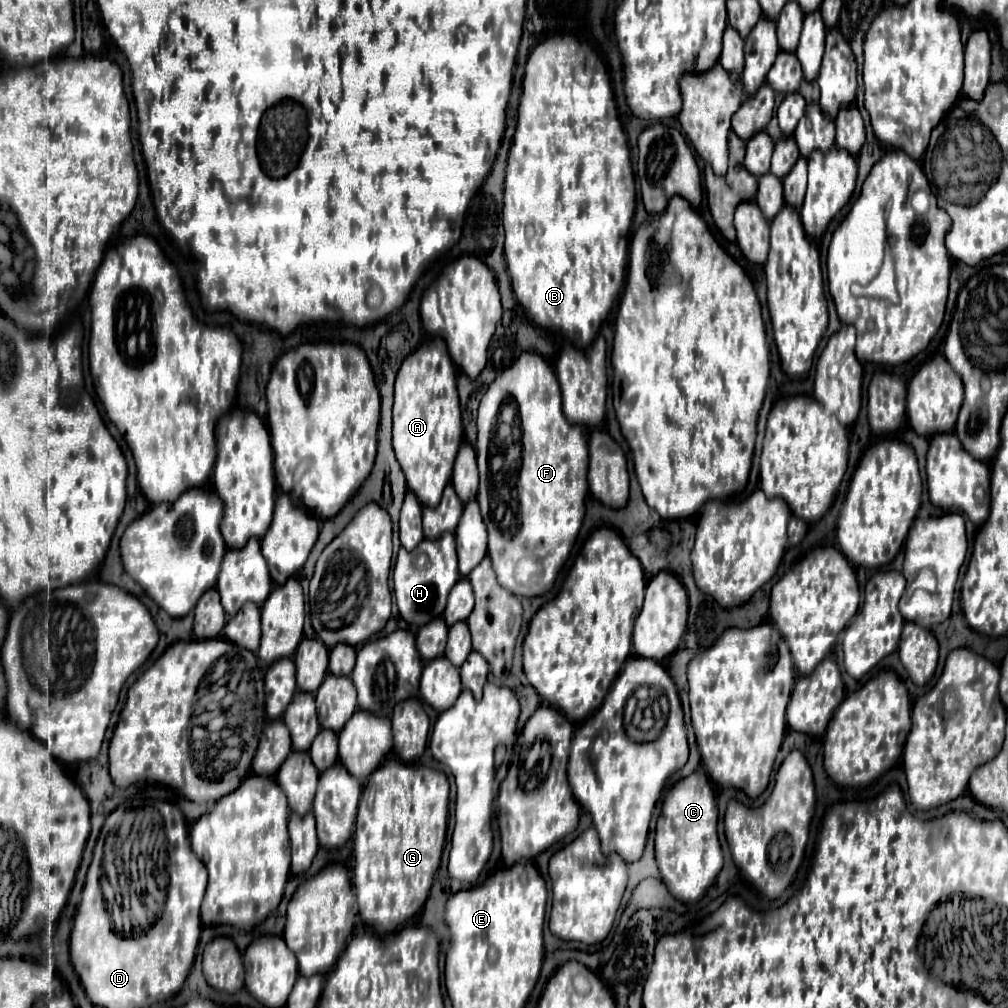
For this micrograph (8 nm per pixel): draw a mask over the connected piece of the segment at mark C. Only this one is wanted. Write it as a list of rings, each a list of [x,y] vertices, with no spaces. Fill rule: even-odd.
[[[704,769],[674,783],[662,803],[662,813],[656,825],[656,861],[662,881],[670,893],[684,901],[698,901],[716,881],[722,869],[722,847],[718,841],[718,807],[712,783]]]

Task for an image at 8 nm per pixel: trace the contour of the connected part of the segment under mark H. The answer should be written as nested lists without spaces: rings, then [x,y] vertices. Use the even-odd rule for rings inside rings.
[[[444,533],[438,539],[424,539],[410,555],[410,551],[400,549],[396,567],[394,567],[394,595],[398,603],[400,615],[414,627],[420,627],[422,623],[428,623],[434,617],[440,617],[444,607],[446,607],[446,597],[454,583],[460,579],[458,573],[458,559],[456,559],[456,545],[454,545],[454,535]],[[418,553],[428,555],[428,567],[414,571],[412,569],[412,557]]]

